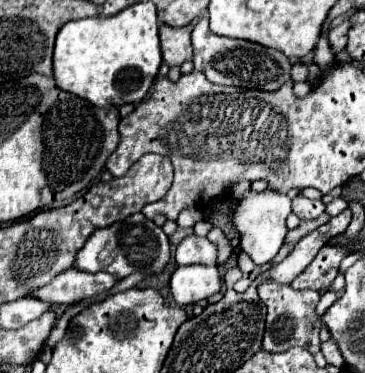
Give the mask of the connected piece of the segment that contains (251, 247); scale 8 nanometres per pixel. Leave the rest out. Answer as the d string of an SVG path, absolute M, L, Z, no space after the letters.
M253 189L245 191L243 199L237 203L231 215L233 227L239 233L239 249L245 251L249 257L253 257L255 263L269 263L285 241L287 235L285 219L289 213L291 213L291 199L285 193L277 193L273 189L265 189L261 193Z

